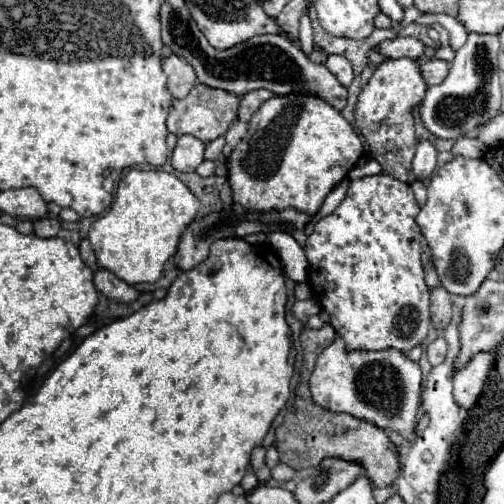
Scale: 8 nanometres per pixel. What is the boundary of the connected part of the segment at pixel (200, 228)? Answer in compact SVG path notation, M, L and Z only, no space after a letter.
M284 208L284 210L268 210L268 212L244 212L244 214L236 214L236 212L228 212L228 210L220 210L220 212L210 212L204 218L194 220L192 224L188 224L188 228L182 232L180 236L180 244L178 250L174 254L174 264L178 270L192 270L196 268L200 262L206 260L208 250L212 246L212 242L220 240L220 238L244 238L248 234L256 234L256 232L286 232L290 236L294 236L294 240L304 246L308 236L306 236L306 226L310 224L312 216L308 212L296 210L296 208Z

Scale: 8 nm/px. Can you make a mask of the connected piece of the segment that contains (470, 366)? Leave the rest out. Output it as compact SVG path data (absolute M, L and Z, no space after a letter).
M478 352L470 358L470 362L460 368L454 376L454 396L456 402L464 408L470 408L480 392L486 386L488 374L496 362L494 352Z

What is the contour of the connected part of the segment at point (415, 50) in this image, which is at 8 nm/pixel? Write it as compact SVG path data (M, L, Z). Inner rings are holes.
M398 36L394 40L384 40L384 44L378 46L378 50L386 58L422 58L424 56L424 44L418 38L412 36Z

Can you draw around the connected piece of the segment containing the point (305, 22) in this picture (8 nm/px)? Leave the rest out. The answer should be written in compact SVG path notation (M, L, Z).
M308 10L304 12L302 20L300 20L300 42L302 42L302 52L306 56L314 54L314 36L312 36L312 24L308 18Z

